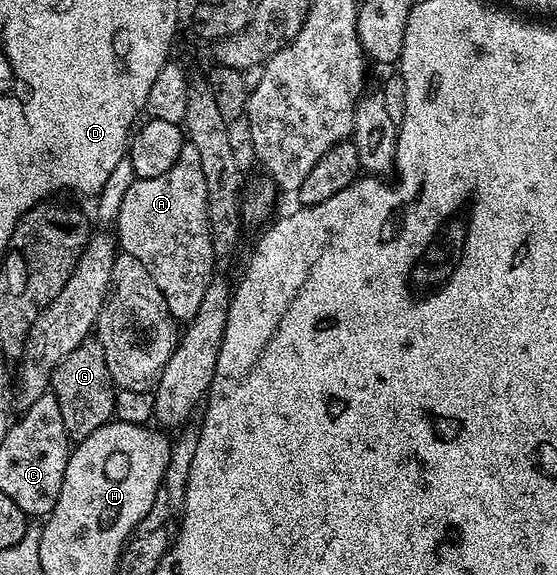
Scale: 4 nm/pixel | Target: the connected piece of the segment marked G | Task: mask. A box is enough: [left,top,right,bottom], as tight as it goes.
[51,336,114,440]

